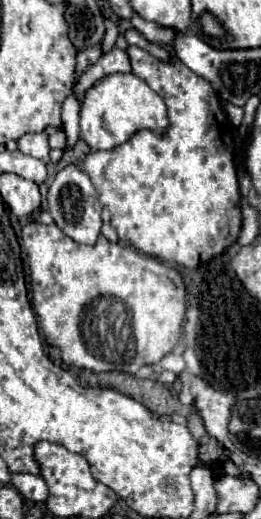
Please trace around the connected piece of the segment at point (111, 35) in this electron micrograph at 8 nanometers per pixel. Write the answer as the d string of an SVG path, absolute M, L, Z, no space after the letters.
M105 18L104 23L106 25L106 33L102 42L102 51L103 54L106 54L115 46L119 32L117 25L110 19Z

